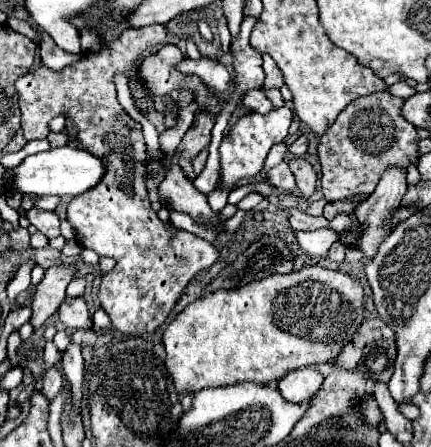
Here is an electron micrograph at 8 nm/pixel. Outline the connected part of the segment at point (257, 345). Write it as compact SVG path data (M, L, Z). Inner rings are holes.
M304 267L288 275L270 275L230 291L214 291L190 303L166 327L162 343L166 349L166 369L180 393L196 393L216 385L236 385L236 381L270 383L290 369L334 361L342 347L352 341L364 319L362 285L340 271L324 267Z

